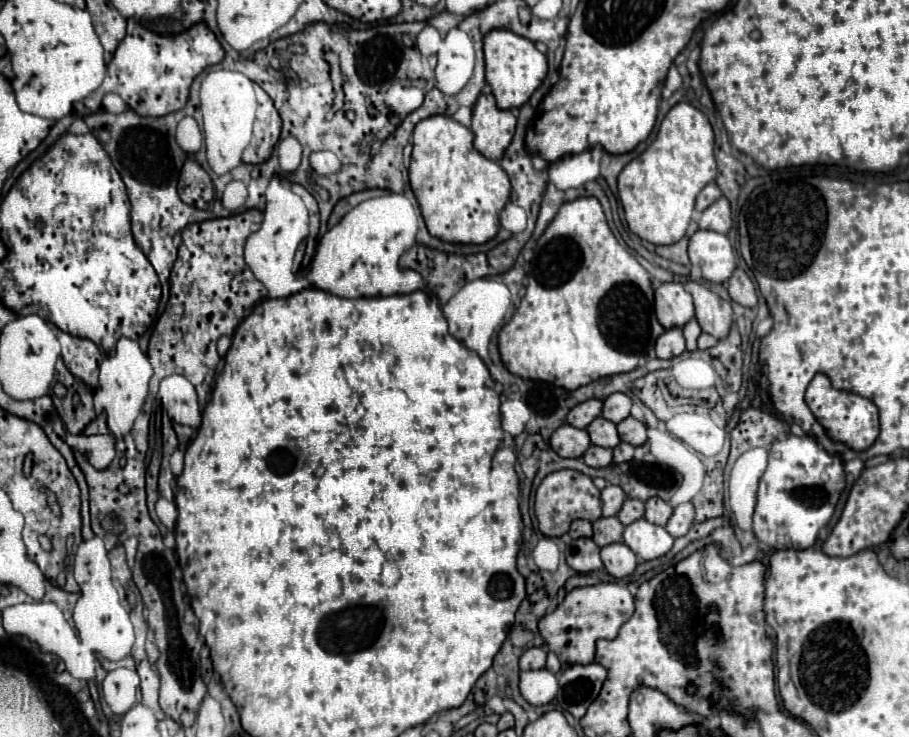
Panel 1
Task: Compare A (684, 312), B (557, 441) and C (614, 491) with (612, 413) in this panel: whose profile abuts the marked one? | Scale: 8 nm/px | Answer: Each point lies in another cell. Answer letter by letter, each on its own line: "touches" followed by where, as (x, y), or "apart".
A: apart
B: apart
C: apart

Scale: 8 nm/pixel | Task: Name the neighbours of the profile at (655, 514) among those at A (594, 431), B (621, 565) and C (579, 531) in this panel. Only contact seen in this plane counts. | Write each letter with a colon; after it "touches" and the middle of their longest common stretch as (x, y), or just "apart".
A: apart
B: apart
C: apart

